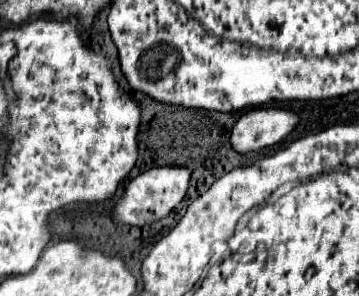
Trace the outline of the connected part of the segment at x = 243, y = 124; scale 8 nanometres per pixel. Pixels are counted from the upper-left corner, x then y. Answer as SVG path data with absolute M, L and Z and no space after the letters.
M253 109L237 119L229 143L237 153L251 153L279 143L297 121L299 117L287 109Z

